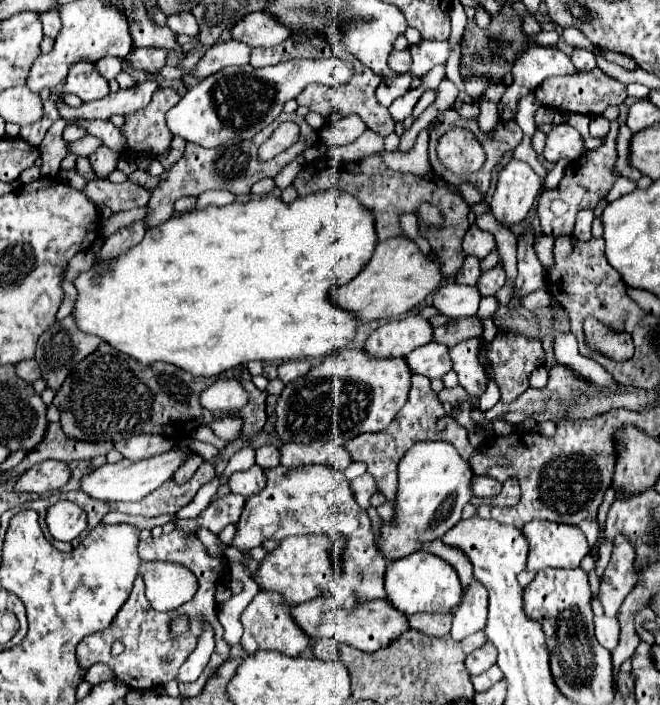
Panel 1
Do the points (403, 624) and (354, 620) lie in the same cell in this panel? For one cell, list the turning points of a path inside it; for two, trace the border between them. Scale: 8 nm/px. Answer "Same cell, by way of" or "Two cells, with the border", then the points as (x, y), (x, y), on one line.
Same cell, by way of (378, 628)

